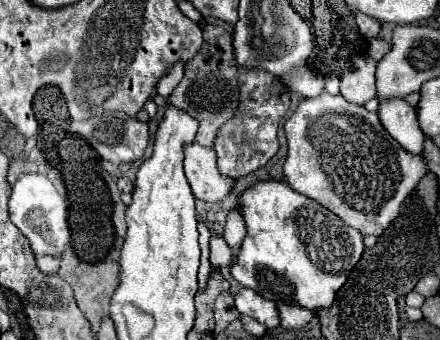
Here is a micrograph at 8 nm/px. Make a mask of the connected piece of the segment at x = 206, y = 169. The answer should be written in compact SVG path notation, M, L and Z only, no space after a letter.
M196 142L184 148L184 174L192 186L192 194L204 202L220 202L234 186L234 180L218 172L216 152Z

